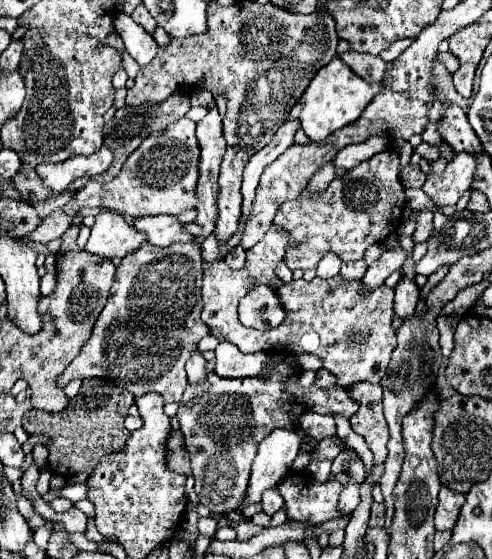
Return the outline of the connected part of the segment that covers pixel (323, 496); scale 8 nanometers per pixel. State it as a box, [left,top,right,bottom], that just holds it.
[278,472,348,524]

